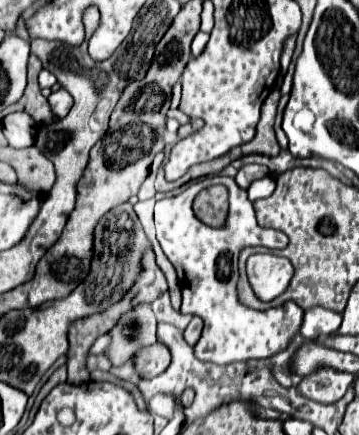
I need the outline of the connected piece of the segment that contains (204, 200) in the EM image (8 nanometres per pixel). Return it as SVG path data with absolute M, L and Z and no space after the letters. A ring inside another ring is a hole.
M213 185L213 187L203 189L193 199L193 211L197 219L201 219L205 225L223 227L227 219L227 211L229 211L227 189L223 185Z

